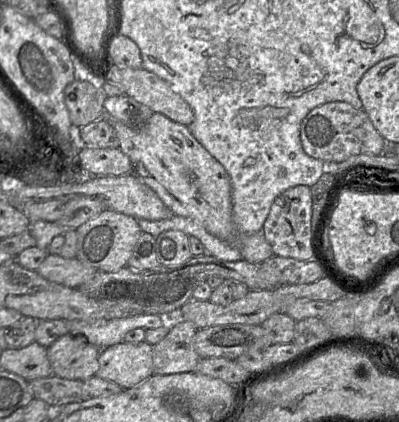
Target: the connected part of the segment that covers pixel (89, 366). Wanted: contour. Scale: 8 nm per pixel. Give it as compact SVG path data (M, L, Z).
M65 332L48 349L48 359L55 376L85 381L96 375L102 349L90 344L83 335Z

